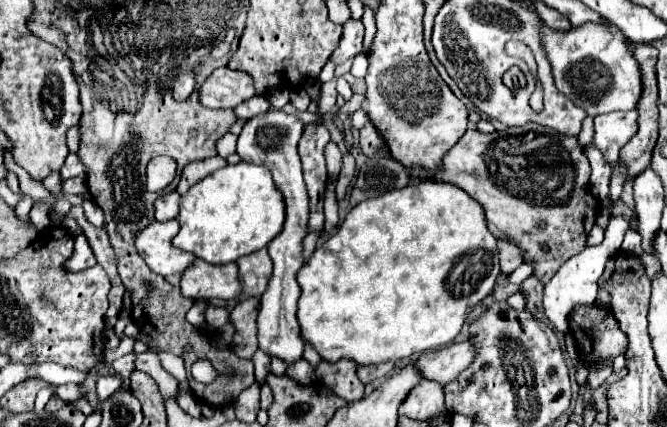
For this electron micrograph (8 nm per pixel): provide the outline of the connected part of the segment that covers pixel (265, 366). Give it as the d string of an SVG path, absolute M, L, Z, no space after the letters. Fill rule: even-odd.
M257 351L253 357L251 357L251 361L255 363L255 379L259 381L259 385L261 383L265 383L265 375L269 373L269 357L265 357L261 351Z

